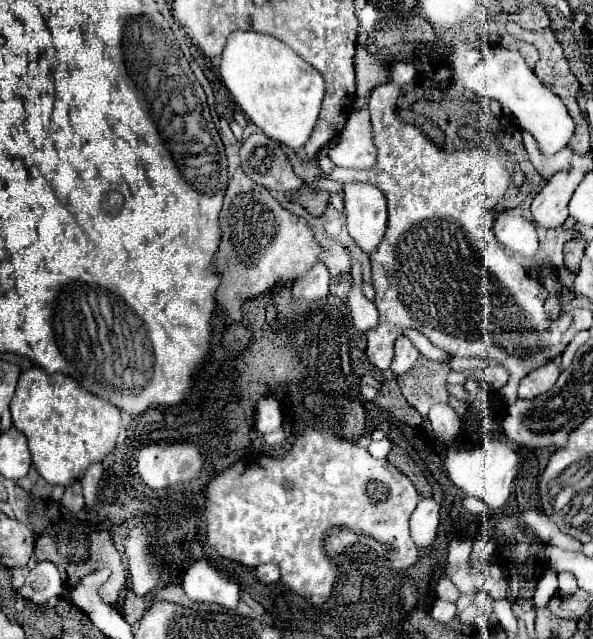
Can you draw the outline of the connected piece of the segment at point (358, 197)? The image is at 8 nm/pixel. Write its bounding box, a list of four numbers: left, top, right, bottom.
[342,182,386,254]

